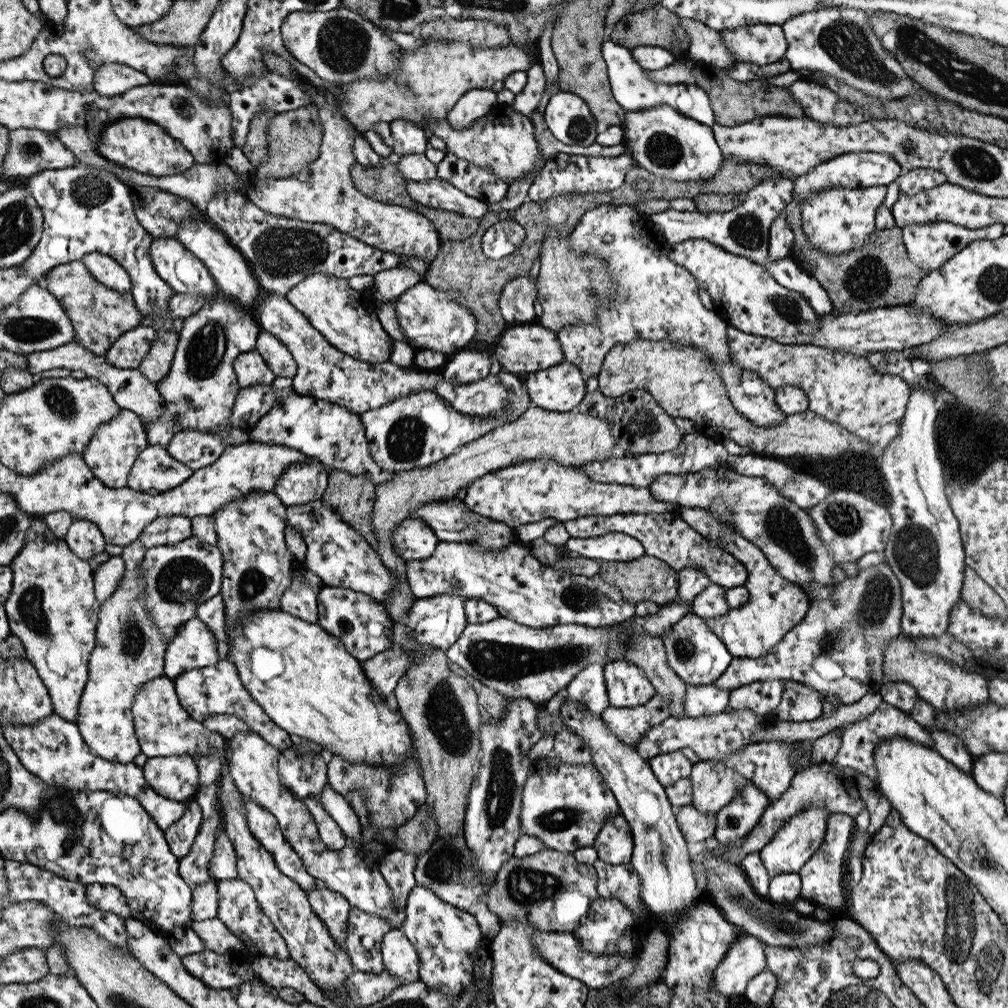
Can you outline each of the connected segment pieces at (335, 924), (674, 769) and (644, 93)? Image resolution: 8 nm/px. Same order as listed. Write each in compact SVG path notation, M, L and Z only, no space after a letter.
M321 881L319 886L307 893L307 897L318 918L321 918L328 928L330 937L338 943L338 947L346 950L346 921L351 906L349 900L330 890Z
M679 750L653 756L647 763L662 786L676 782L676 779L688 779L693 769L693 764Z
M604 41L601 46L603 59L607 64L607 73L609 74L609 83L613 97L618 104L627 112L634 112L646 108L654 108L661 104L667 104L670 108L677 110L680 114L712 126L715 122L715 116L710 106L708 93L704 88L693 84L667 84L656 83L644 75L644 68L640 66L632 56L629 48L620 46L615 42Z

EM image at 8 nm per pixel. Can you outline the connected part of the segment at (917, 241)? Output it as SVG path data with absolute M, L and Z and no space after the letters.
M938 220L936 223L924 225L910 224L902 229L902 243L908 253L908 259L920 268L927 268L931 273L934 270L937 271L942 265L946 265L948 260L964 250L968 244L978 240L997 240L1004 234L1003 227L1002 223L994 223L990 225L990 228L970 230L958 224L946 223L945 221L940 223Z

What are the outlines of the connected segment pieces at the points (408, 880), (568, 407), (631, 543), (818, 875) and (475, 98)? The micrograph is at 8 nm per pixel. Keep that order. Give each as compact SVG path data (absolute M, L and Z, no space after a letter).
M393 849L378 862L378 870L391 888L393 904L398 909L405 906L410 890L417 885L413 872L418 857L414 852Z
M566 362L527 373L525 390L534 406L554 412L574 411L586 392L580 369Z
M610 532L594 538L568 539L565 546L574 555L598 561L633 561L645 555L639 540L622 532Z
M832 813L825 822L824 842L797 872L801 878L800 896L816 906L839 910L844 900L844 859L850 846L852 831L856 829L855 820L849 814Z
M470 89L456 101L445 119L454 130L462 130L472 126L477 118L497 107L496 92L488 89Z

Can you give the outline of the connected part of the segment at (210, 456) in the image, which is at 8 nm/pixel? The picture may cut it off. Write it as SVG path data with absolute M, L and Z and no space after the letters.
M181 430L175 434L166 450L178 462L196 471L217 462L227 446L217 432Z

